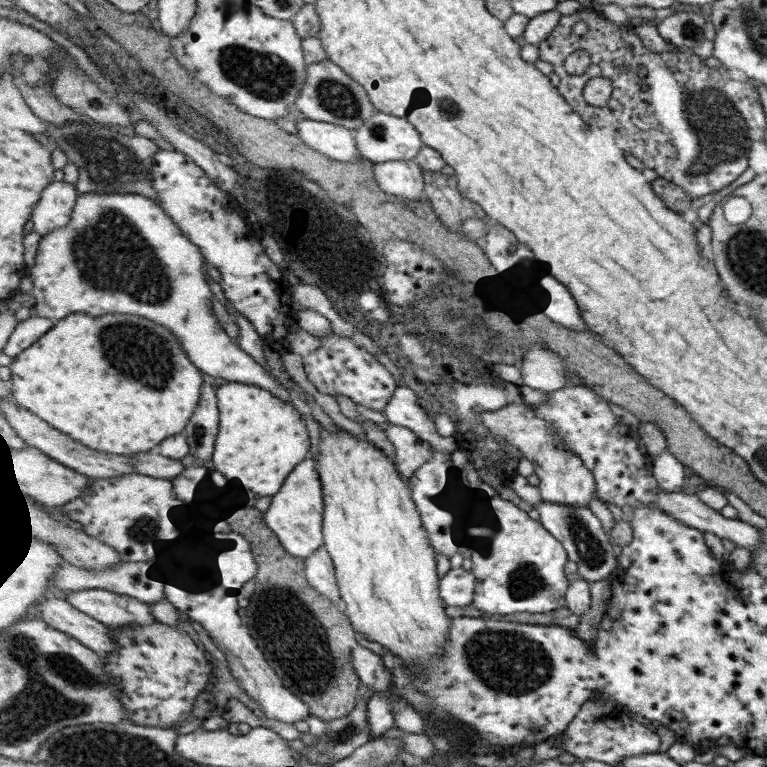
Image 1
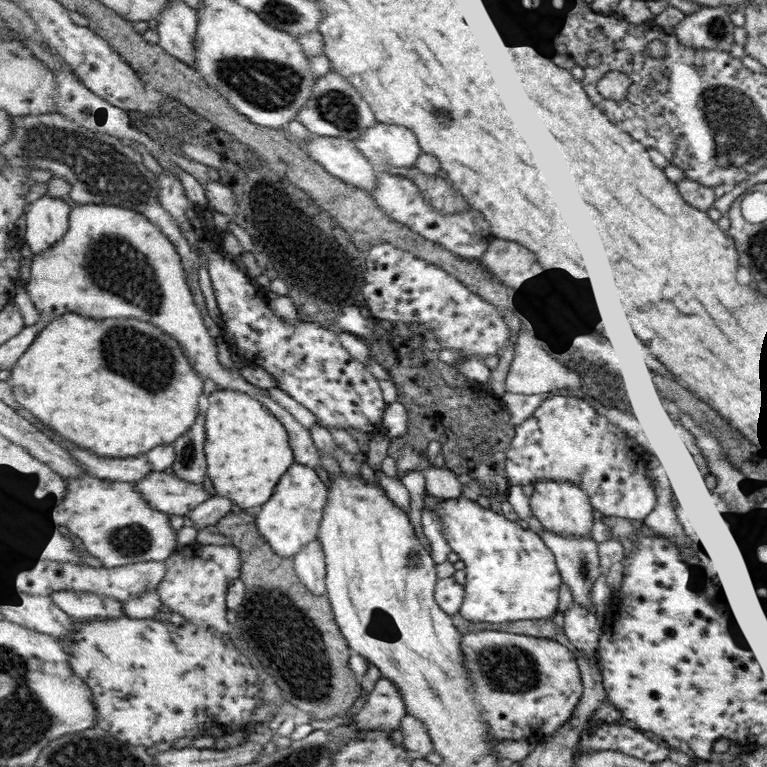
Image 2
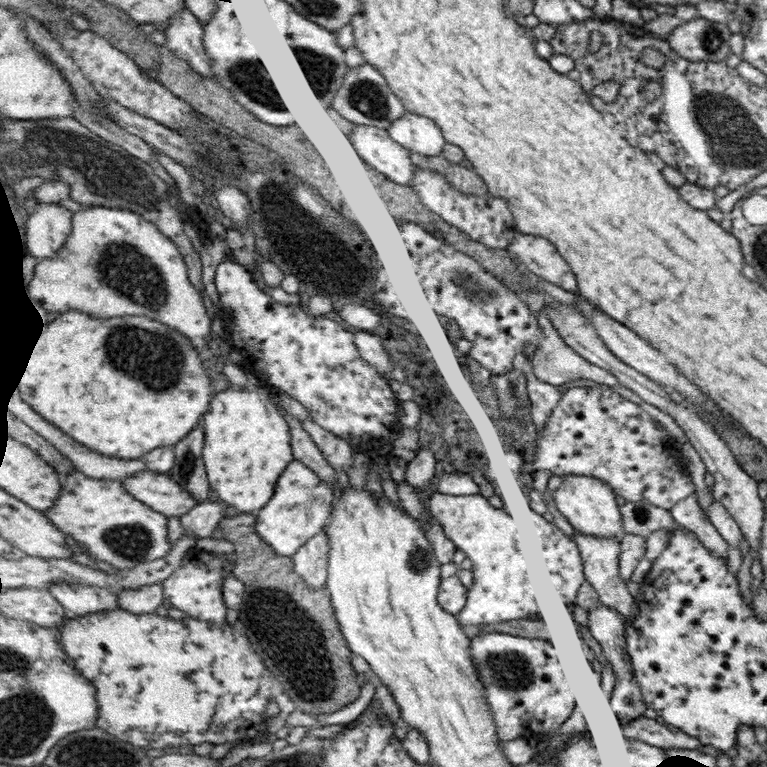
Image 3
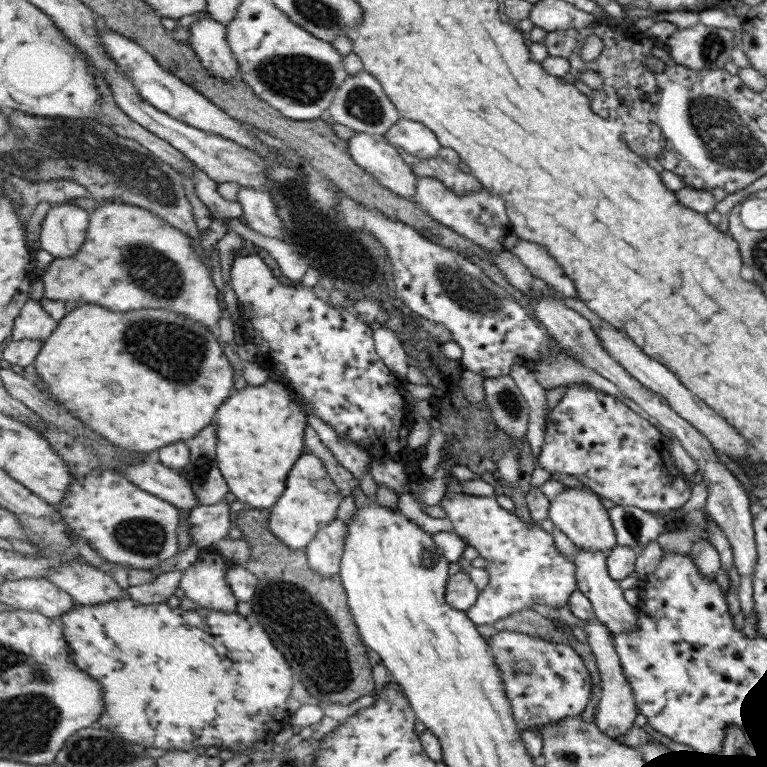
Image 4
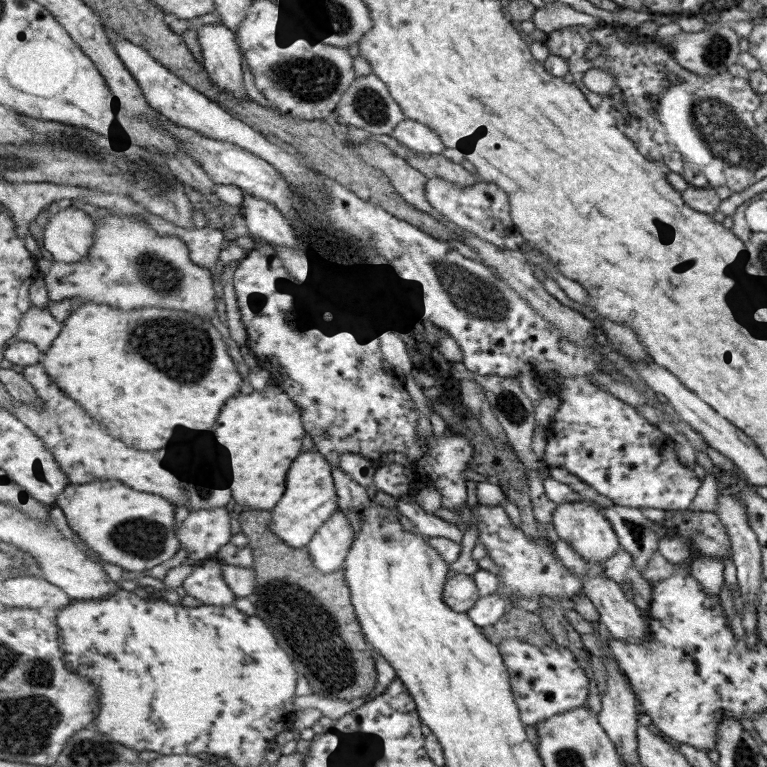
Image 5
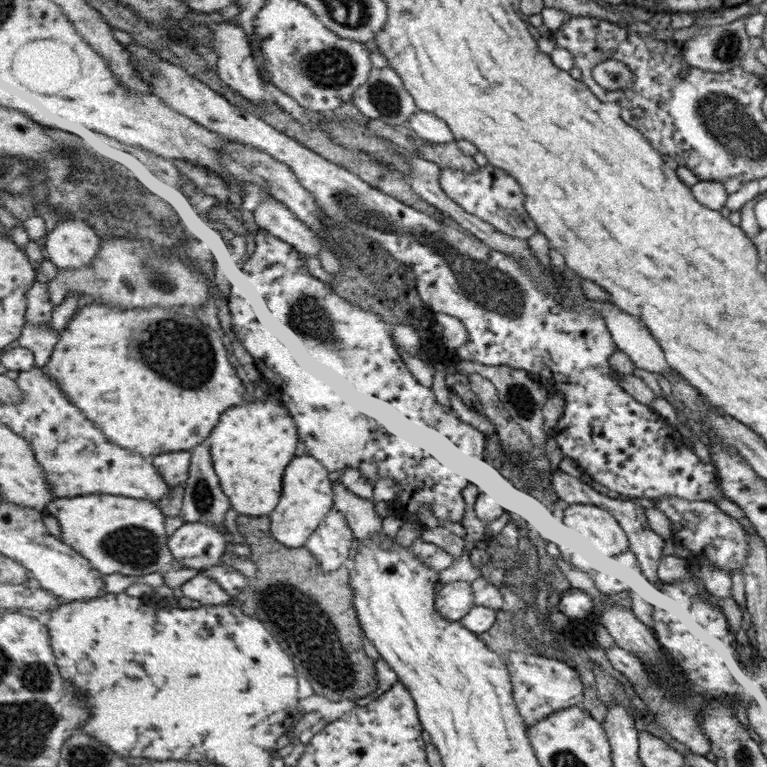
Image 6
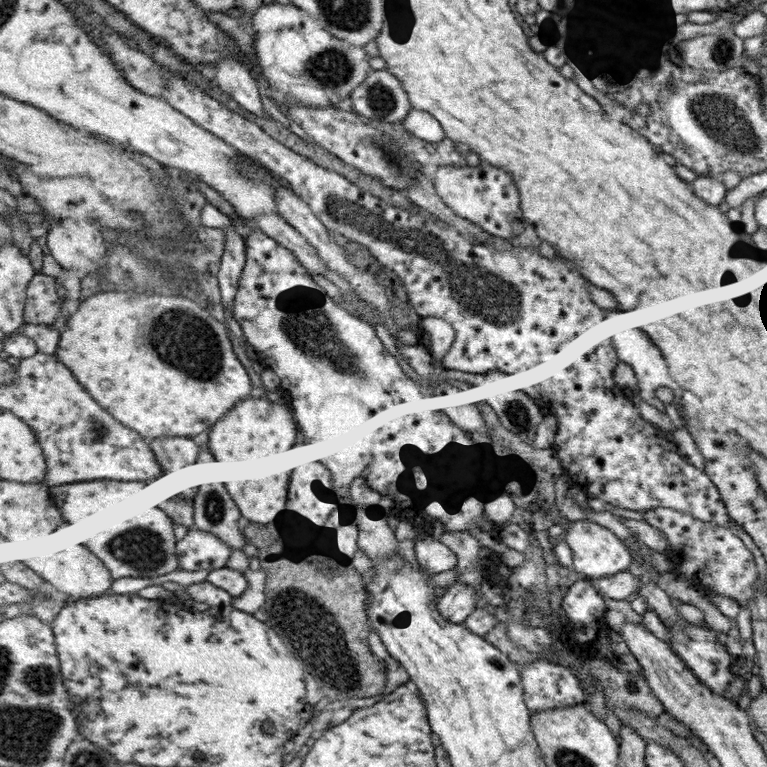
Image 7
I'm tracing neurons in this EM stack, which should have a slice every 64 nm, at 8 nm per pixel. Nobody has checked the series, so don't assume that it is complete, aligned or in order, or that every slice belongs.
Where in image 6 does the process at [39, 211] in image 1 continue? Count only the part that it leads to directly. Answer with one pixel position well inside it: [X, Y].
[74, 243]

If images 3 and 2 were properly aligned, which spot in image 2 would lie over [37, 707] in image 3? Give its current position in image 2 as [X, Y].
[32, 709]

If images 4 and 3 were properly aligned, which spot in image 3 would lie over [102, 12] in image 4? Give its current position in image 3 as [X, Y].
[88, 19]

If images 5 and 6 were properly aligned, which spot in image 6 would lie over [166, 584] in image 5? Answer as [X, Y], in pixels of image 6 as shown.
[162, 589]

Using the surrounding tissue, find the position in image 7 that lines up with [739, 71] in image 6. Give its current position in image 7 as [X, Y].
[730, 70]

